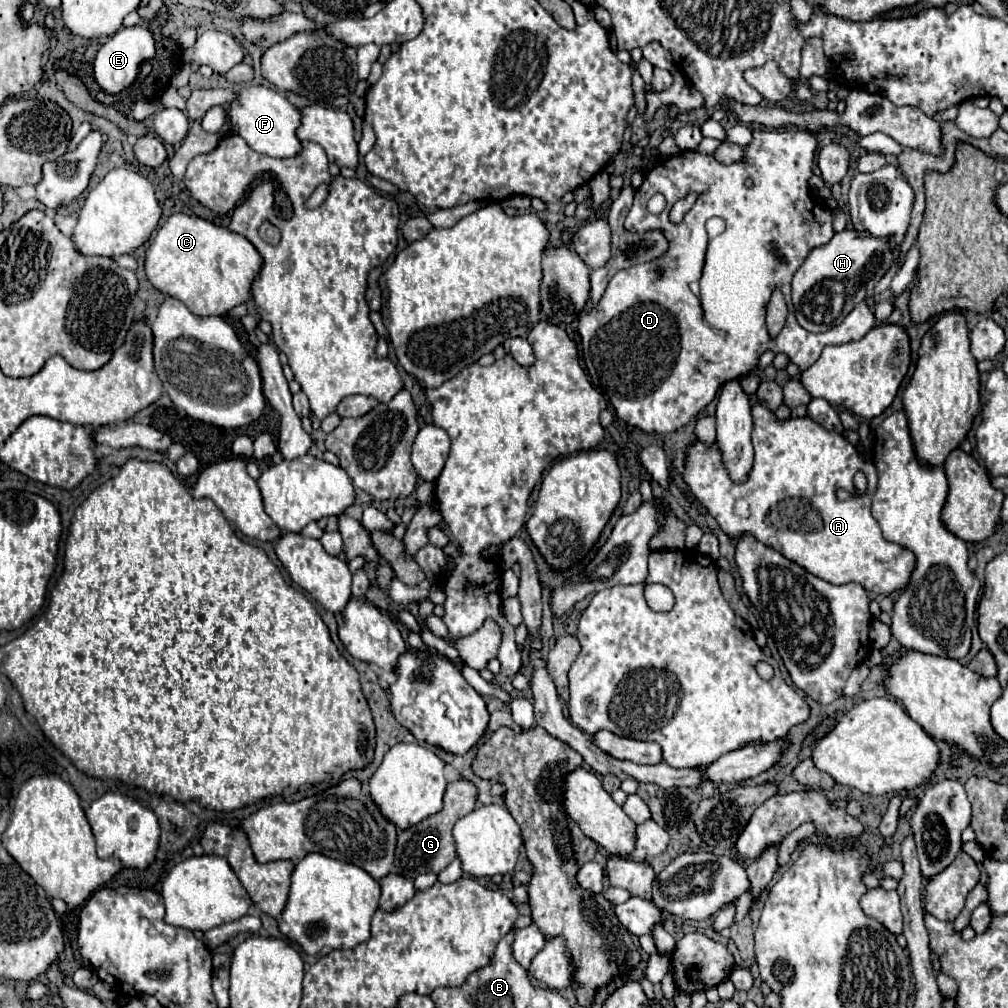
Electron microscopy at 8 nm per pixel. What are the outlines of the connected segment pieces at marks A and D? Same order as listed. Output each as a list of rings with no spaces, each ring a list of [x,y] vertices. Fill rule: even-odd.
[[[755,402],[755,406],[753,406],[753,446],[755,446],[755,464],[753,464],[753,470],[751,470],[749,480],[747,480],[745,484],[733,484],[733,482],[731,482],[727,470],[725,470],[723,464],[721,464],[721,454],[719,454],[717,444],[705,446],[705,444],[697,442],[695,446],[689,448],[689,458],[687,458],[687,464],[685,464],[683,478],[685,478],[685,482],[689,484],[689,488],[693,490],[693,494],[699,498],[699,502],[701,502],[701,504],[709,510],[709,514],[719,522],[719,526],[723,528],[723,532],[725,532],[727,536],[737,538],[739,534],[743,534],[743,532],[749,530],[749,532],[751,532],[755,538],[759,538],[763,544],[779,550],[783,556],[791,558],[793,562],[797,562],[799,566],[803,566],[805,570],[809,570],[811,574],[815,574],[815,576],[819,576],[819,578],[823,578],[823,580],[827,580],[827,582],[831,582],[831,584],[859,582],[865,590],[873,590],[875,594],[883,594],[883,596],[891,594],[893,590],[903,590],[903,588],[907,588],[909,578],[911,578],[911,572],[915,570],[915,554],[913,554],[911,550],[905,550],[903,546],[899,546],[899,544],[895,544],[895,542],[887,542],[887,540],[881,536],[881,528],[879,528],[877,520],[871,516],[871,496],[873,496],[873,492],[875,492],[875,488],[877,488],[877,472],[875,472],[875,466],[873,466],[873,464],[867,464],[867,462],[863,462],[863,460],[859,458],[859,454],[857,454],[857,450],[855,450],[855,446],[853,446],[851,442],[847,442],[847,440],[845,440],[841,434],[837,434],[837,432],[825,430],[823,426],[819,426],[819,424],[817,424],[815,420],[811,420],[811,418],[791,418],[791,420],[785,420],[785,422],[773,420],[773,412],[767,410],[767,408],[763,408],[759,402]],[[857,470],[863,470],[865,476],[867,476],[867,492],[861,494],[861,496],[851,496],[851,498],[847,498],[847,500],[839,500],[835,492],[837,492],[841,486],[853,486],[853,474],[855,474]],[[739,498],[745,498],[747,504],[749,504],[745,512],[737,510],[737,500],[739,500]]]
[[[797,128],[795,130],[752,129],[752,135],[751,143],[743,147],[745,159],[741,162],[725,166],[715,162],[715,158],[699,152],[679,152],[677,156],[659,160],[655,168],[649,170],[641,188],[635,192],[633,206],[625,218],[625,228],[629,232],[643,232],[655,228],[667,230],[667,238],[673,238],[671,252],[667,252],[661,260],[657,258],[655,262],[631,266],[629,270],[619,270],[607,284],[607,290],[601,296],[599,304],[591,310],[591,314],[587,312],[579,320],[579,334],[583,340],[583,360],[595,388],[609,398],[609,402],[615,406],[617,416],[623,422],[641,428],[643,432],[665,434],[691,422],[699,412],[705,410],[705,406],[717,396],[719,388],[727,380],[735,380],[751,372],[765,350],[771,350],[775,354],[779,352],[785,354],[789,362],[797,364],[799,370],[803,372],[819,358],[825,346],[861,340],[875,326],[875,316],[865,302],[855,306],[853,312],[839,326],[831,328],[825,334],[811,334],[805,328],[801,328],[799,322],[795,320],[793,314],[795,310],[791,304],[791,278],[813,248],[827,244],[835,236],[833,218],[837,214],[837,208],[829,208],[817,202],[817,198],[809,188],[809,178],[813,176],[813,162],[817,152],[815,132],[797,130]],[[747,178],[755,180],[753,188],[745,186]],[[657,192],[661,192],[667,198],[667,206],[659,216],[647,210],[647,200]],[[689,192],[699,194],[697,202],[685,214],[681,224],[673,224],[669,220],[669,212],[673,204],[685,198]],[[711,216],[731,218],[727,220],[725,232],[713,240],[709,240],[705,230],[705,222]],[[773,246],[783,250],[787,262],[775,260],[771,252]],[[699,278],[701,278],[701,300],[689,288],[689,282]],[[775,288],[783,292],[787,300],[789,316],[787,316],[787,330],[781,330],[773,340],[769,338],[767,332],[765,308]]]

